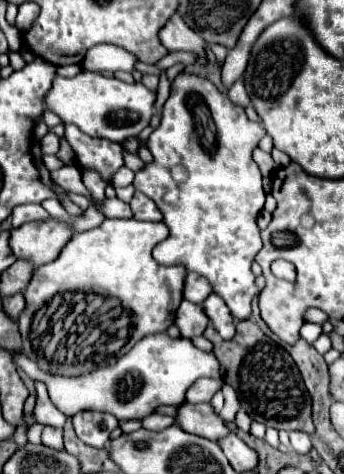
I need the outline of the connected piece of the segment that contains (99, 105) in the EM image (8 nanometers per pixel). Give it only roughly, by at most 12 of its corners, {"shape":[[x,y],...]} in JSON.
{"shape":[[81,71],[45,107],[121,143],[149,125],[155,91]]}

